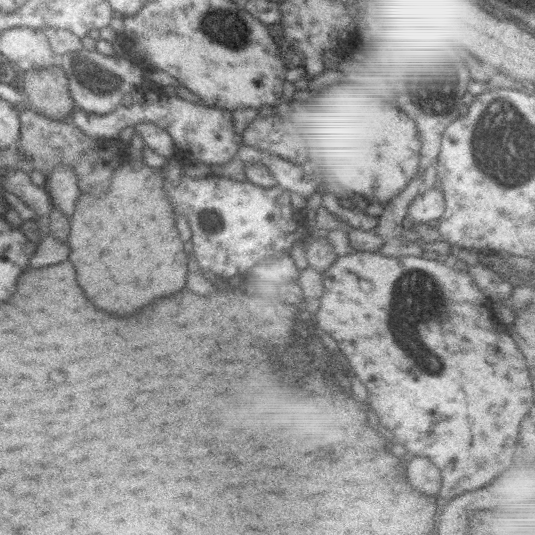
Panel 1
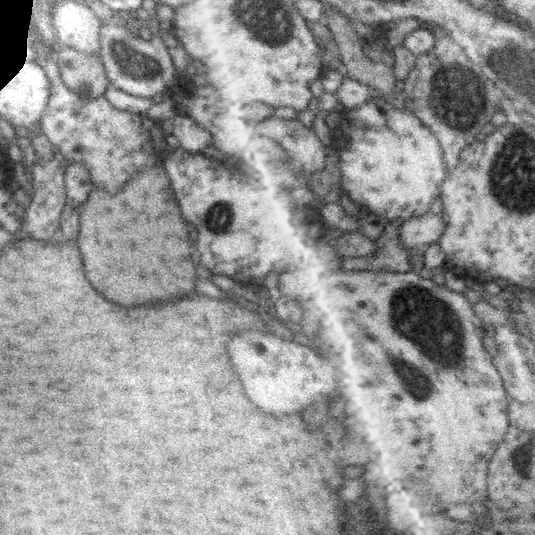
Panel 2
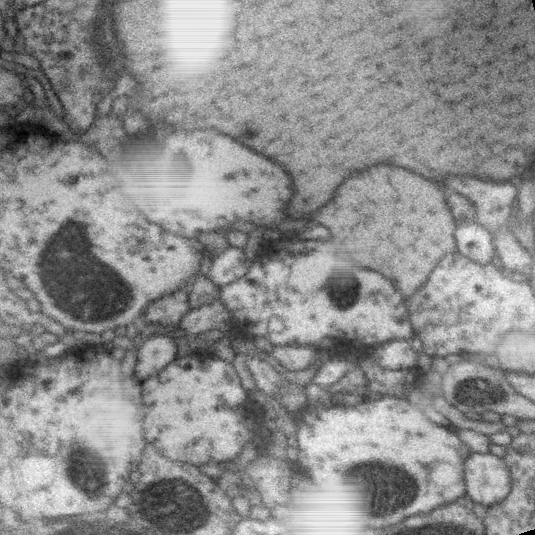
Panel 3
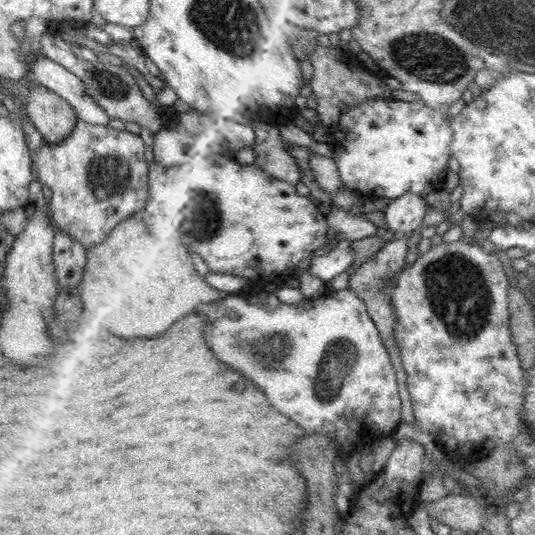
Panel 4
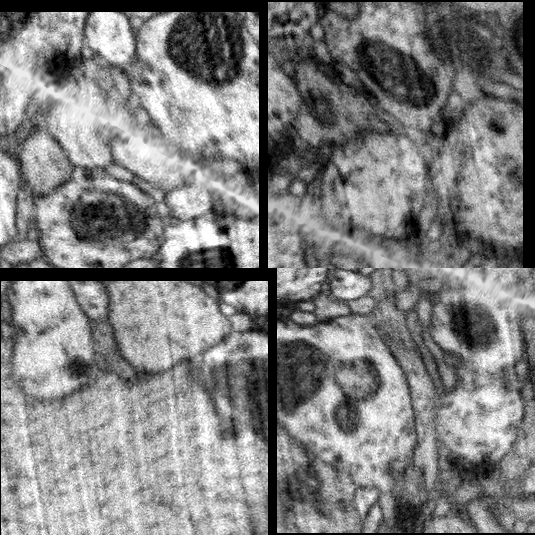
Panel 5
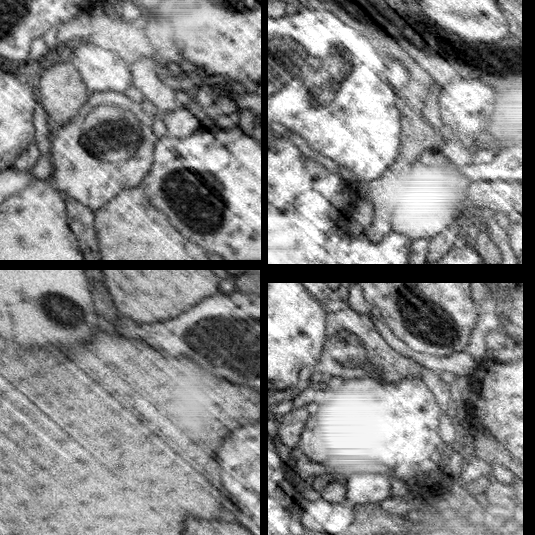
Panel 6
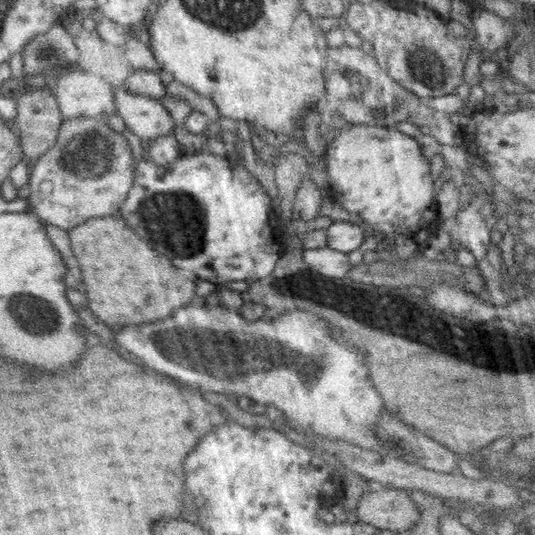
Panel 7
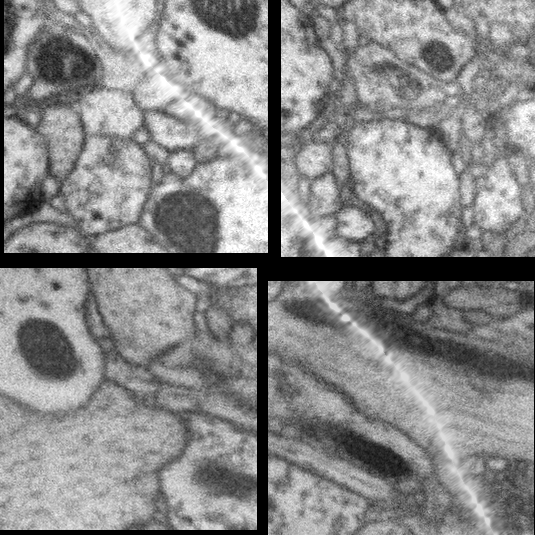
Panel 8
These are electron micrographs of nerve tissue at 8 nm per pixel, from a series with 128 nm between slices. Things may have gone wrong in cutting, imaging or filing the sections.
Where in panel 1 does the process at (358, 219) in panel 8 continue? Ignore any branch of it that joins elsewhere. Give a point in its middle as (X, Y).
(427, 206)

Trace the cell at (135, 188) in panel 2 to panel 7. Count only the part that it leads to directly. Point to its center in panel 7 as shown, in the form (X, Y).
(130, 286)

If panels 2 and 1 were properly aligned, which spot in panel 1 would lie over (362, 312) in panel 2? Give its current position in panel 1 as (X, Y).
(373, 301)

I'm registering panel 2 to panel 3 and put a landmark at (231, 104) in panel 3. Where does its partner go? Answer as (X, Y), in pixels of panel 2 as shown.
(227, 435)

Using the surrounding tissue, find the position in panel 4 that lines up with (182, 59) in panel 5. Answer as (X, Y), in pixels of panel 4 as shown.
(201, 28)

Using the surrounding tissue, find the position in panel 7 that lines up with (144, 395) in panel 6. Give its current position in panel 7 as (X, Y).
(122, 397)

